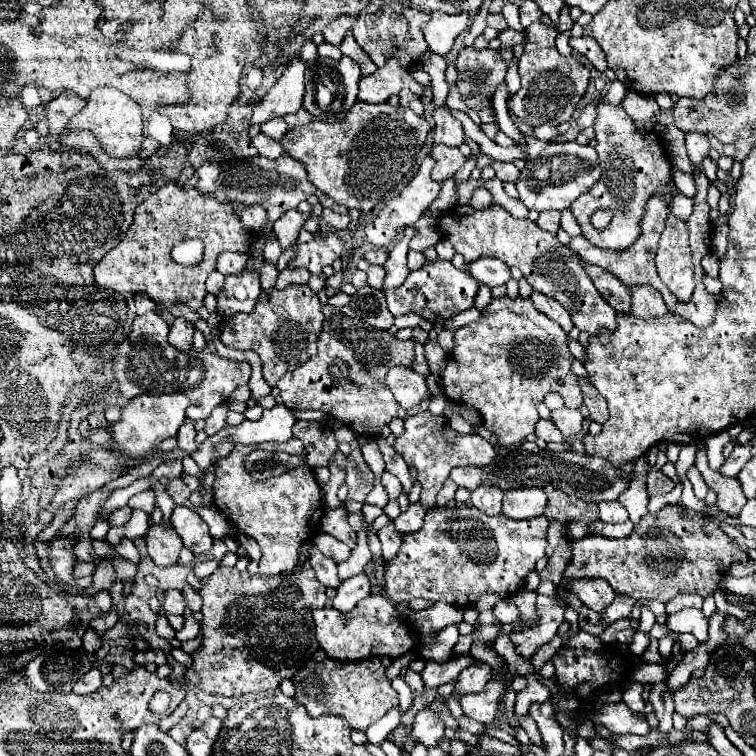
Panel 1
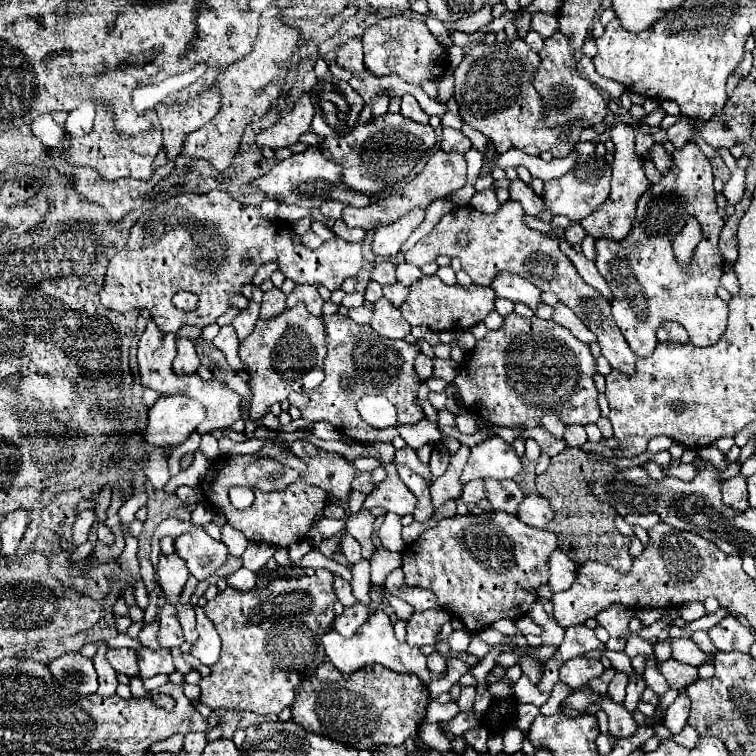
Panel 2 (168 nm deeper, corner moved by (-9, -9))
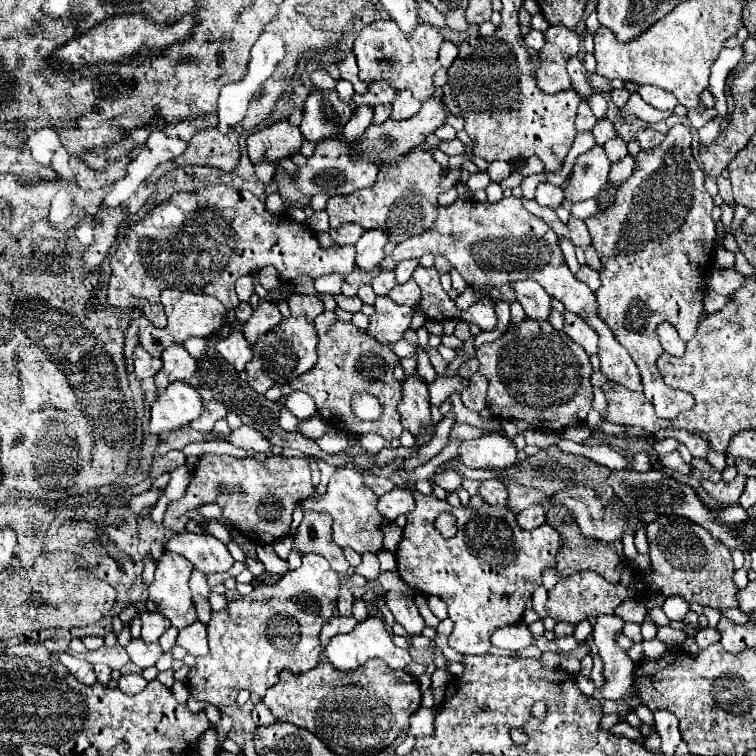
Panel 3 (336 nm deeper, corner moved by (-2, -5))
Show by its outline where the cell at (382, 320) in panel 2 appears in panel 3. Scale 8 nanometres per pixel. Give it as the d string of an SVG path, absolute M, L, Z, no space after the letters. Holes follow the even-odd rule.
M376 297L374 313L370 317L368 335L380 343L396 343L402 339L402 333L410 329L414 315L412 307L396 305L390 297Z

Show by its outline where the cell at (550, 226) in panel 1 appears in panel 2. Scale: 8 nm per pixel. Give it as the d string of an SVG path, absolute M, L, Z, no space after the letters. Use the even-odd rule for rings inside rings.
M573 223L571 227L567 227L567 229L565 229L565 233L567 233L567 243L571 243L571 245L581 243L581 241L583 241L583 237L587 235L587 231L585 231L579 223Z

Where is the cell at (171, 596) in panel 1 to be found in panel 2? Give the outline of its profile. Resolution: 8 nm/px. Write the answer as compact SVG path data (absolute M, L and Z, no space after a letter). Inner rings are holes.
M163 605L161 613L159 613L159 633L157 633L157 641L165 649L179 647L185 641L183 639L183 631L179 627L179 619L175 615L175 607L171 607L171 605Z

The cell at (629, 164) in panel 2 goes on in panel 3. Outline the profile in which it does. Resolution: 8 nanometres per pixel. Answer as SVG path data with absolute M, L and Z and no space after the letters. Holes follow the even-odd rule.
M608 183L600 193L598 193L598 209L600 211L606 211L612 201L616 201L616 191L618 191L620 185L614 185L614 183Z

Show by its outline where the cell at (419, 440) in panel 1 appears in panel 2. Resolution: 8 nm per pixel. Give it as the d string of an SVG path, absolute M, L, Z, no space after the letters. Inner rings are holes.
M489 437L483 443L477 443L471 448L461 481L467 483L471 479L485 479L485 477L503 481L503 479L515 479L521 471L523 465L515 449L501 437Z

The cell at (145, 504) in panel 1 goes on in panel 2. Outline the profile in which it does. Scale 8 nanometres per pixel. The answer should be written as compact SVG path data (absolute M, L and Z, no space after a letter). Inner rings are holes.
M193 527L175 539L175 553L187 561L191 575L203 581L227 561L229 549L223 541L211 539L203 527Z

